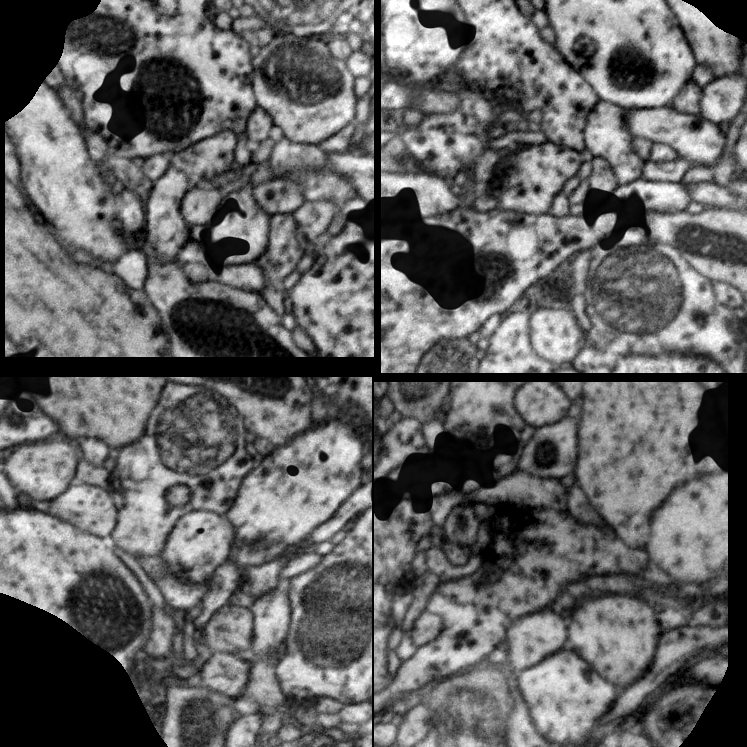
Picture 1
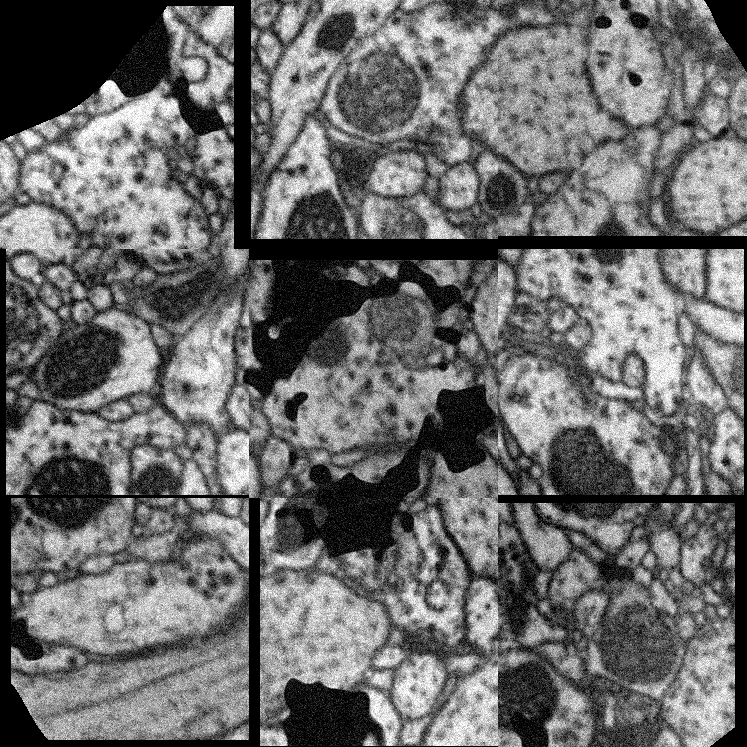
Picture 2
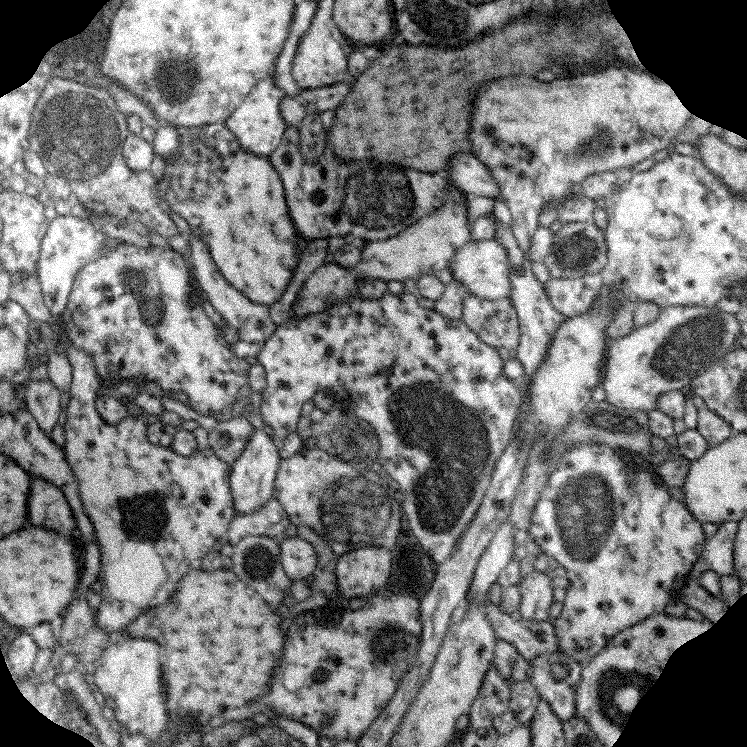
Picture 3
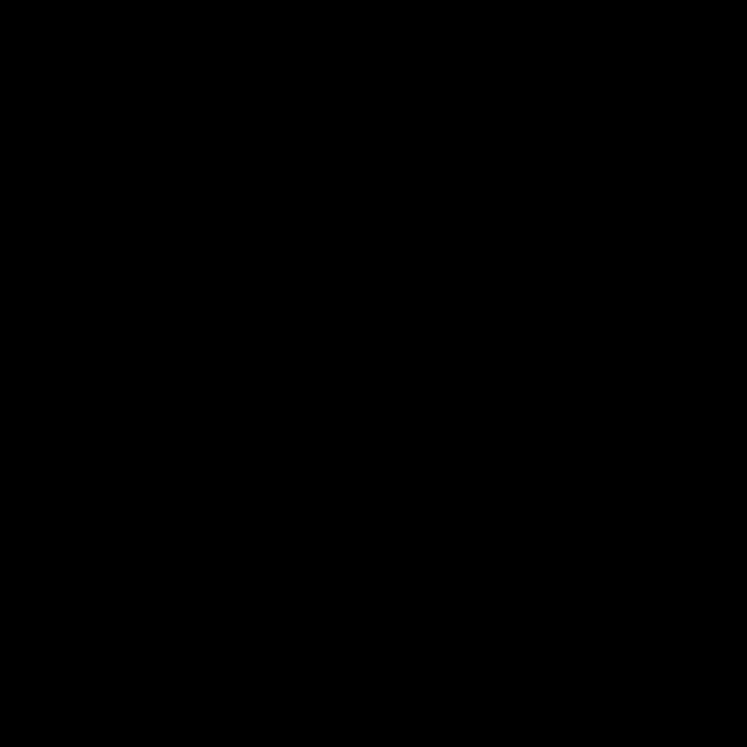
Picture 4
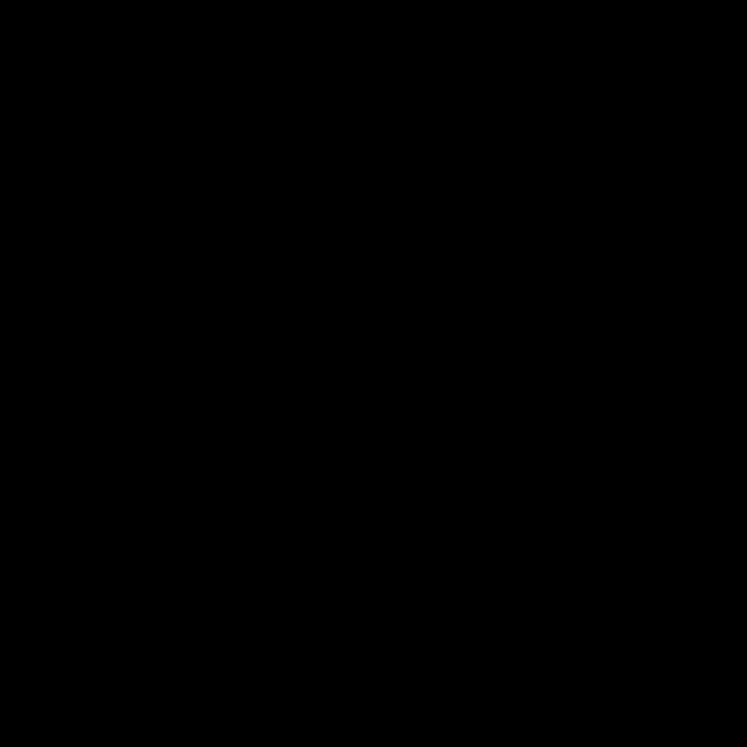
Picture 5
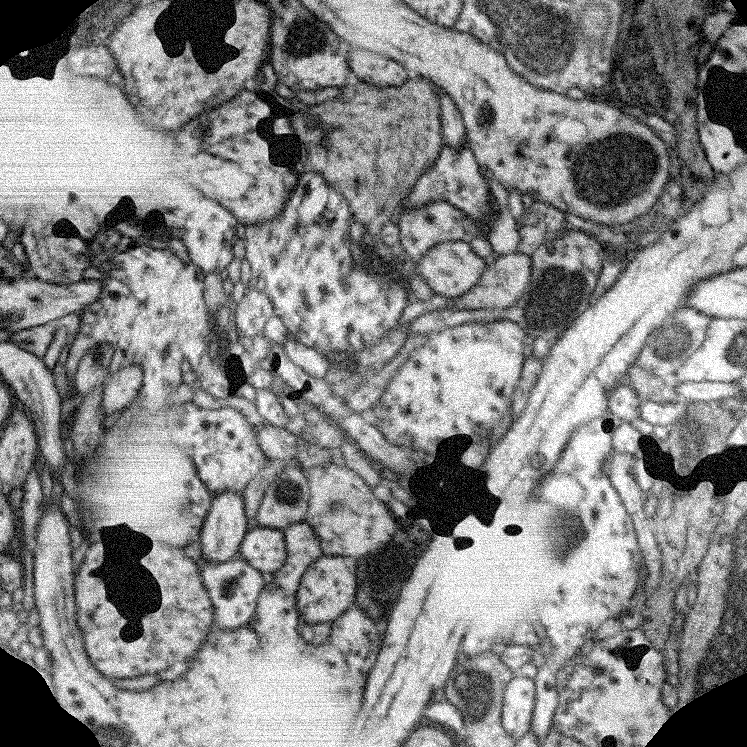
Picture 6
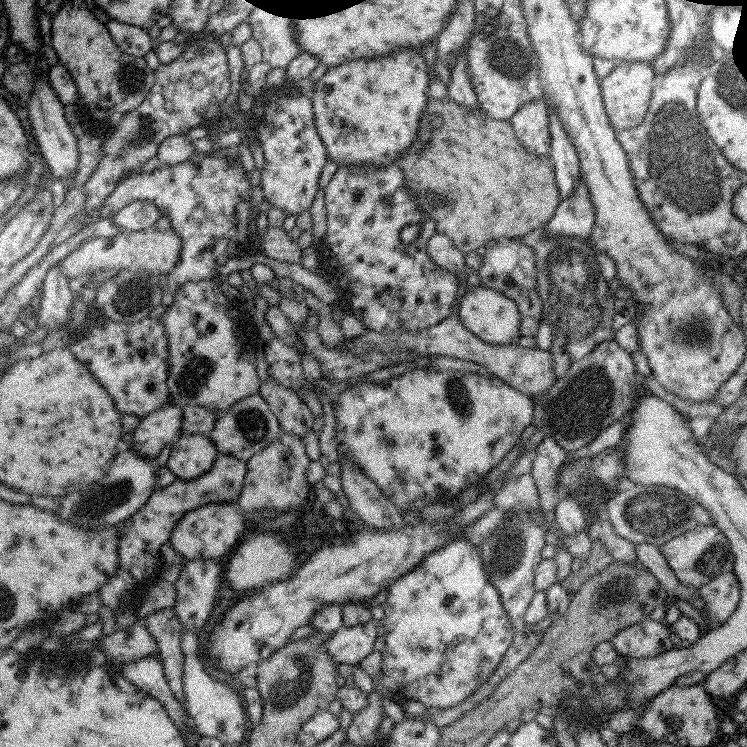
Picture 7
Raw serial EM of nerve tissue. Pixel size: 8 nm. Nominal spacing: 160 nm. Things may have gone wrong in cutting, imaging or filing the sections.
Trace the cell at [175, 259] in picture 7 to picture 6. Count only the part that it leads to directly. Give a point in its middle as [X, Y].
[122, 391]

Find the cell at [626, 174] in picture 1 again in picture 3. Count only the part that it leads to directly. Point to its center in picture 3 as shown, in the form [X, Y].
[561, 695]

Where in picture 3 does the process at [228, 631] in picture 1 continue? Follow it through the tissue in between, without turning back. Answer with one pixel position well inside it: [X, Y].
[77, 130]

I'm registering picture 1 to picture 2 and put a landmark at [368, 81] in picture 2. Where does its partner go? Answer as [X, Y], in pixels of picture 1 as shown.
[647, 278]

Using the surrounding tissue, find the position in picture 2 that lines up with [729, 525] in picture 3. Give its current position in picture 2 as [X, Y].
[13, 204]

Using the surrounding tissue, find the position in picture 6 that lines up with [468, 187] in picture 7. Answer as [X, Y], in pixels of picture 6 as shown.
[348, 166]

